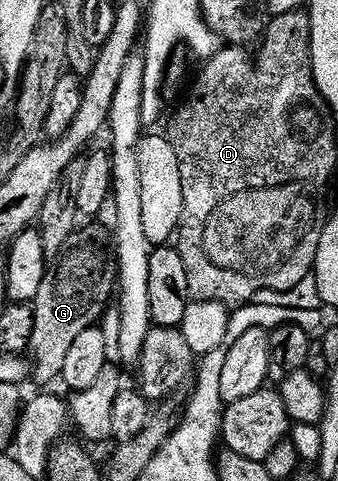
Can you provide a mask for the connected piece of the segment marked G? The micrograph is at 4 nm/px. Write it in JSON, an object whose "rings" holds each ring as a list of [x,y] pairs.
{"rings":[[[80,228],[65,243],[59,257],[48,264],[45,279],[41,279],[41,291],[37,291],[33,302],[35,319],[29,353],[35,356],[33,377],[43,387],[62,378],[65,358],[73,342],[81,331],[92,328],[108,312],[107,304],[110,301],[112,304],[116,296],[117,265],[108,241],[108,234],[106,237],[99,229]]]}

